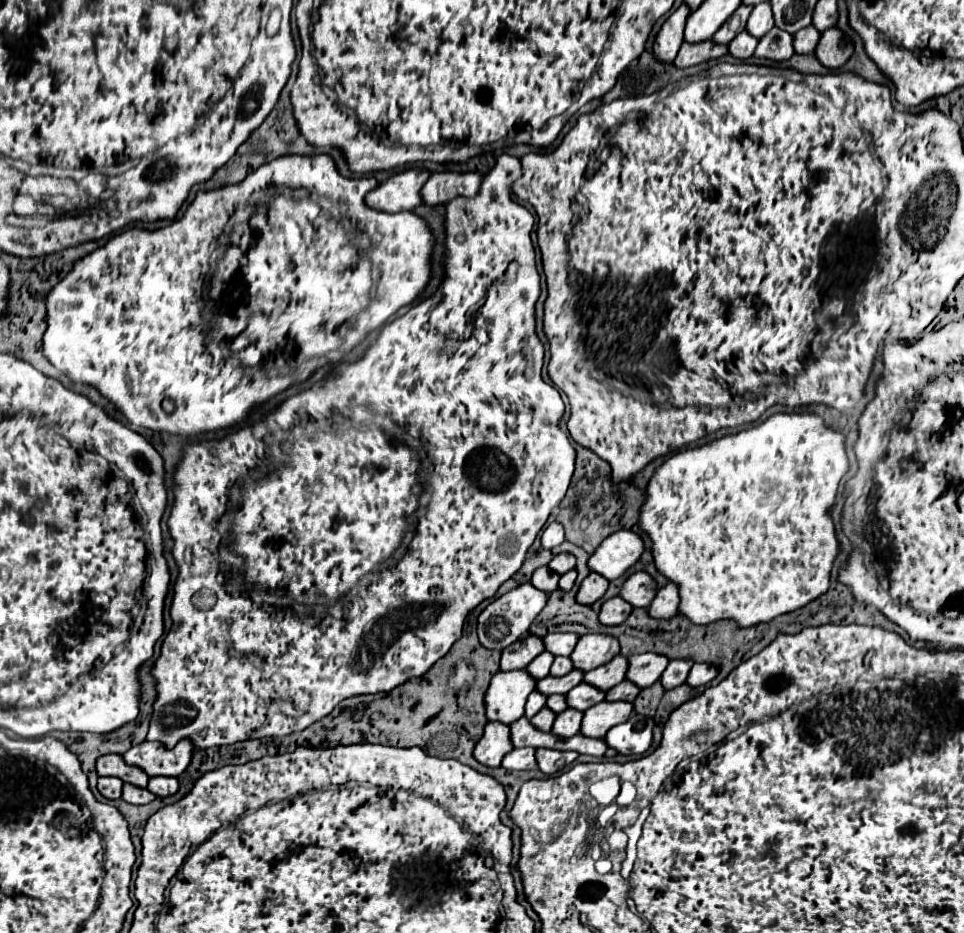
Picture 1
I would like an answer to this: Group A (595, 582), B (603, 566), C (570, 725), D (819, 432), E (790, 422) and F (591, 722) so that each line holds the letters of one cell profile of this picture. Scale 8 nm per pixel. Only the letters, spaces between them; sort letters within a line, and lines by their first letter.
A
B
C
D E
F

